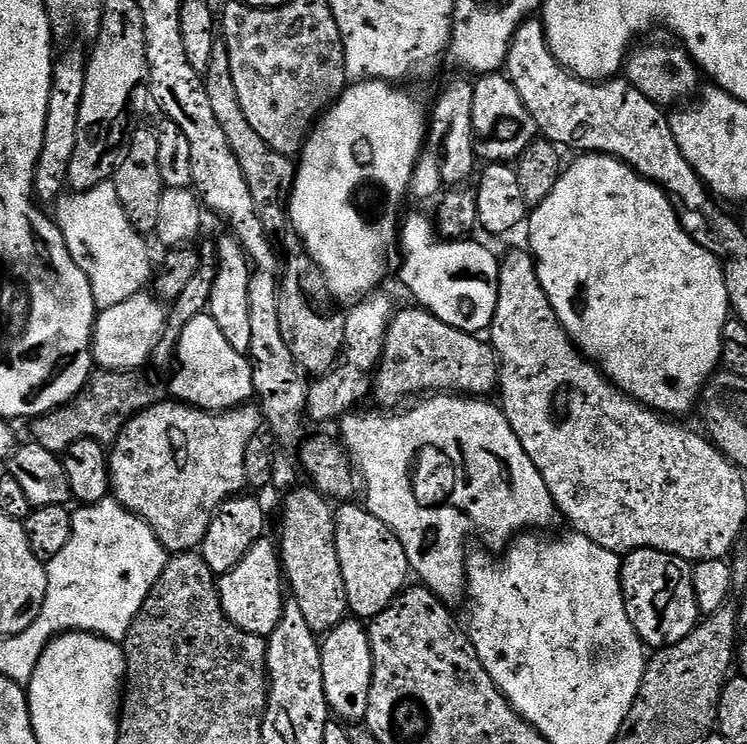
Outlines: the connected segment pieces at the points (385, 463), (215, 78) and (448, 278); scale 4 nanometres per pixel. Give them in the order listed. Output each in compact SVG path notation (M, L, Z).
M432 394L429 395L427 398L421 399L419 402L421 404L416 404L413 408L408 408L405 412L400 412L397 416L383 416L380 412L364 412L361 416L356 416L357 414L349 414L343 419L339 421L338 427L340 427L340 436L338 435L339 443L342 445L347 457L349 460L352 461L353 469L358 473L358 480L364 483L364 500L363 503L366 505L368 509L368 513L371 514L374 518L378 518L378 522L382 522L385 526L390 529L394 535L398 538L398 542L402 546L402 550L406 554L406 558L408 559L408 566L409 569L414 573L415 579L416 576L421 585L423 587L428 588L429 590L436 595L436 599L441 602L449 602L448 600L456 600L465 595L466 592L466 557L469 555L470 549L468 549L468 543L471 542L472 539L477 536L478 539L481 540L482 543L485 544L488 548L496 548L501 543L501 546L508 541L511 541L513 537L517 534L524 534L527 533L529 530L544 530L540 528L548 528L551 526L555 520L558 520L558 513L556 510L556 503L552 500L552 495L550 494L550 490L546 486L546 482L542 478L542 474L538 474L538 470L534 466L534 462L530 462L530 458L526 454L526 450L522 450L522 442L518 442L518 438L514 434L514 430L510 426L510 422L505 418L503 411L495 403L486 404L488 403L485 399L482 398L469 398L467 395L464 394Z
M217 42L214 52L210 54L208 70L202 76L202 87L206 98L210 98L210 110L215 121L218 126L222 126L222 134L226 134L230 150L234 150L234 158L242 168L246 186L250 186L250 194L257 209L263 210L265 221L278 219L292 194L292 183L296 180L296 164L289 157L278 154L266 142L262 142L262 138L258 138L258 134L254 134L254 130L246 122L246 116L238 106L238 94L234 90L234 78L230 74L230 58L223 43Z
M412 216L404 224L404 233L399 233L400 252L404 261L400 264L400 280L408 287L415 303L432 316L439 318L443 324L459 332L473 334L489 331L494 310L496 309L496 279L500 277L500 266L497 257L492 257L480 244L460 244L464 242L440 242L436 244L434 224L424 216Z

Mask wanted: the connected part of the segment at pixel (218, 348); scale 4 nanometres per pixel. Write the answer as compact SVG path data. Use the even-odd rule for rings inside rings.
M207 314L194 317L181 332L174 355L176 373L172 376L172 392L179 403L191 404L205 412L223 412L238 408L250 396L250 368L245 357L234 351L230 342L216 331L214 318Z

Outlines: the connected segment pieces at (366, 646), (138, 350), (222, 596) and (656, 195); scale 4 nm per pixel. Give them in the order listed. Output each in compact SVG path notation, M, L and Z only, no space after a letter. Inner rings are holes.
M346 618L335 630L327 633L323 640L320 656L318 652L318 663L329 713L340 720L363 721L372 685L372 651L367 627L359 619Z
M147 291L126 298L118 306L99 309L96 324L92 327L92 358L97 369L106 372L136 372L144 363L148 364L165 328L166 308L155 295Z
M262 538L242 558L230 571L218 580L218 603L220 610L228 623L233 624L235 628L241 628L244 632L249 632L261 638L267 638L280 626L282 617L280 611L284 608L284 596L280 593L280 584L282 588L282 565L278 555L278 548L275 543L272 544L268 538Z
M580 154L573 160L576 161L569 168L567 165L561 171L554 190L550 190L550 194L538 206L540 232L532 232L528 236L526 248L532 259L536 261L538 282L544 293L548 295L552 315L564 328L565 335L587 359L598 366L600 372L612 384L629 399L636 400L646 408L651 408L653 412L668 418L680 418L676 416L684 416L691 408L693 411L697 407L698 397L704 385L712 379L722 360L722 341L725 339L724 323L730 320L722 265L711 252L700 247L685 229L685 233L680 229L680 220L676 217L677 209L663 189L644 181L635 171L628 169L620 160L615 160L612 156Z

